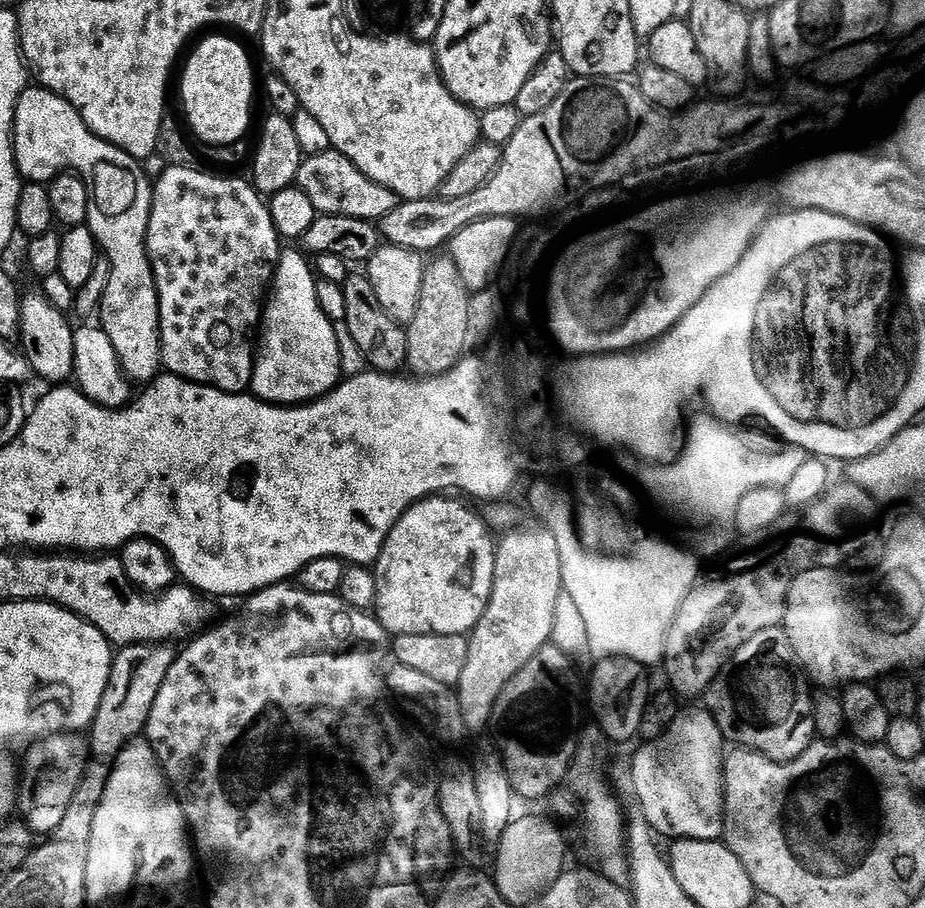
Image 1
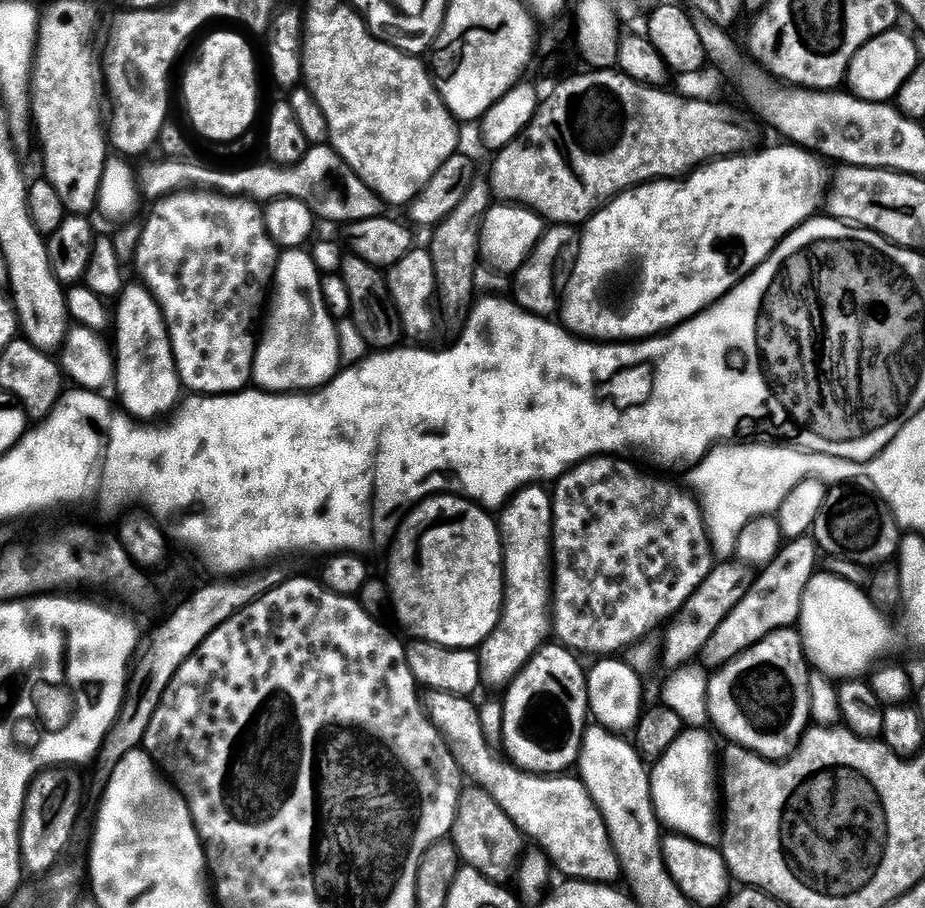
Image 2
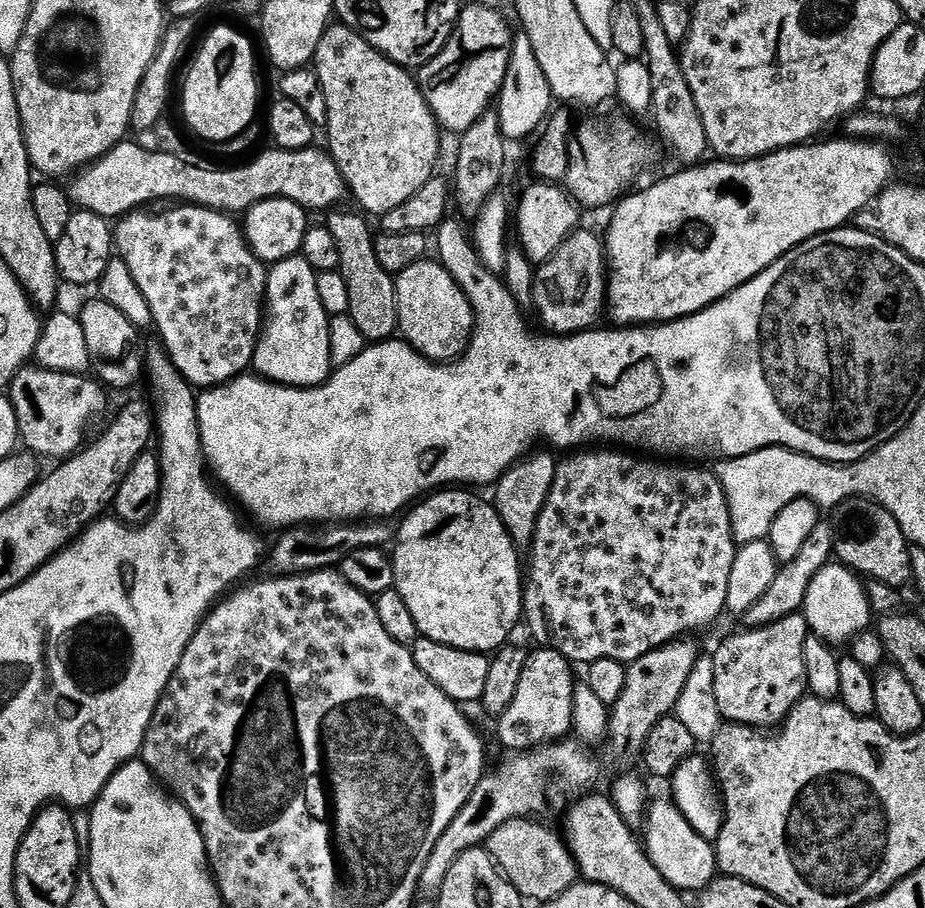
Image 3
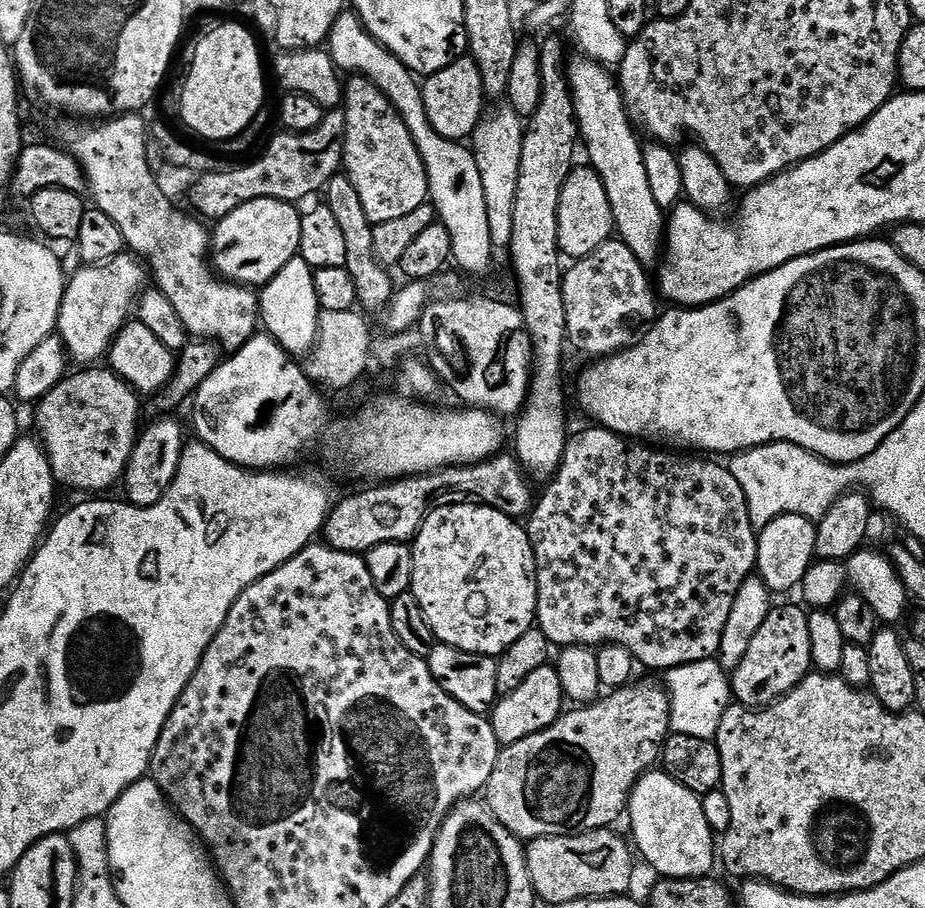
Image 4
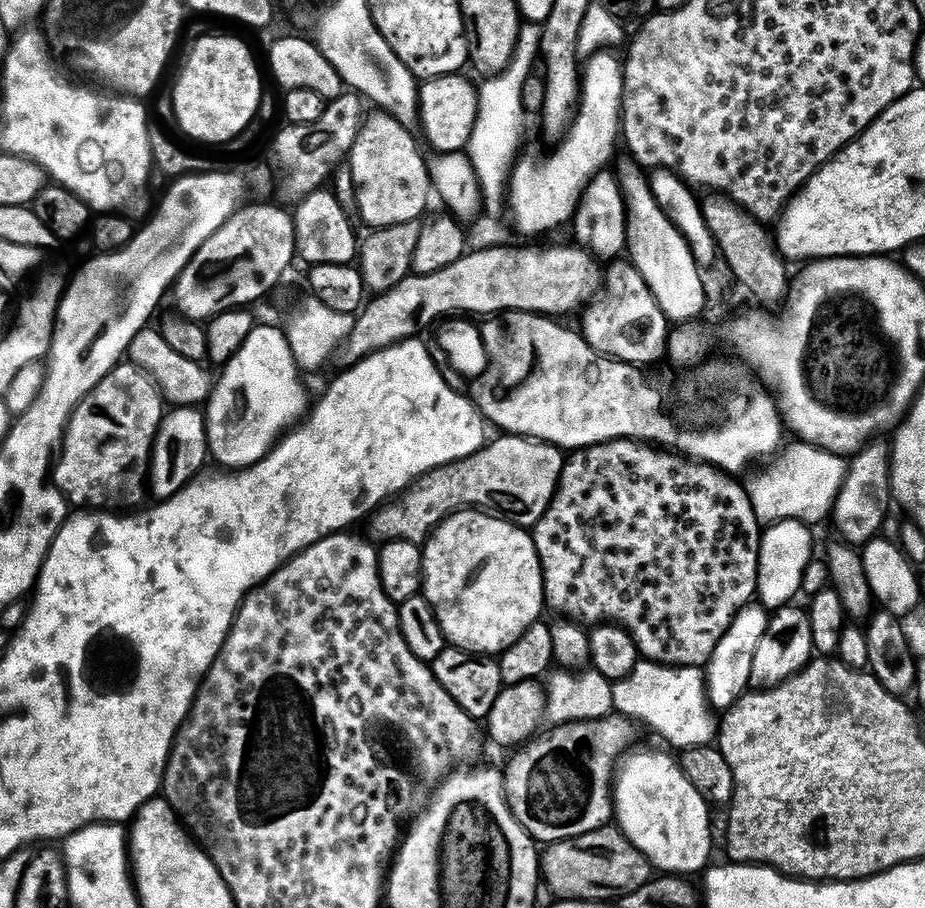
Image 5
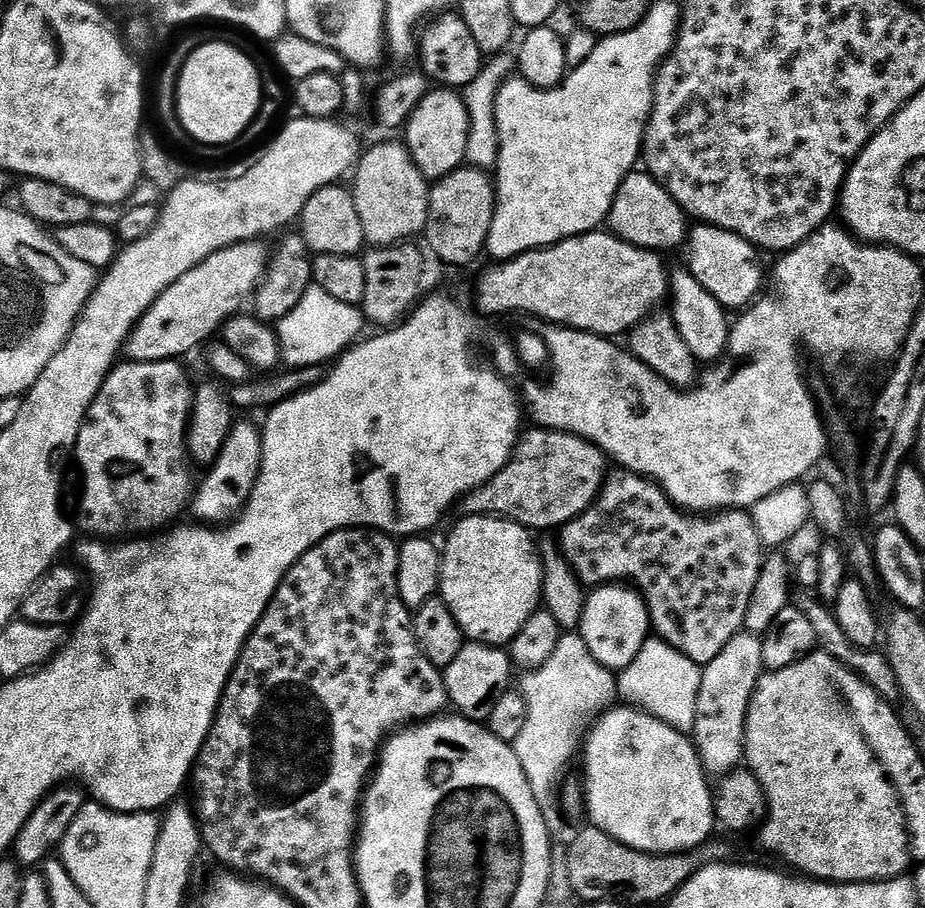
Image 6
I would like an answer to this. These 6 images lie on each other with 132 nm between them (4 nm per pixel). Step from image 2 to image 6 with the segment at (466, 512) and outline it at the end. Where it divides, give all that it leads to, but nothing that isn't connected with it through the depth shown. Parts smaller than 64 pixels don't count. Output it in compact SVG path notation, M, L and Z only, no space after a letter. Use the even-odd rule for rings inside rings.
M465 515L463 519L453 526L448 541L442 544L438 596L469 641L507 646L516 637L518 630L526 626L526 618L537 612L542 604L544 565L540 563L537 541L532 541L533 533L529 529L502 516Z

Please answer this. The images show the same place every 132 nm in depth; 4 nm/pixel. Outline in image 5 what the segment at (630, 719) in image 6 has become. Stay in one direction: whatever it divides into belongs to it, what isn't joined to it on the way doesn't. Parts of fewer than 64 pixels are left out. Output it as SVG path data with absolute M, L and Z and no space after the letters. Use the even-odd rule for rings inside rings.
M629 751L627 755L620 760L618 764L618 771L615 773L614 779L614 820L618 825L624 837L636 847L641 854L652 863L653 869L659 870L664 874L679 874L681 877L691 877L691 872L703 873L705 869L709 867L710 861L708 859L712 856L712 816L710 811L710 805L707 800L704 799L703 794L698 791L694 786L694 782L690 780L687 773L684 772L684 765L679 759L676 760L671 756L671 751L666 752L634 752Z

